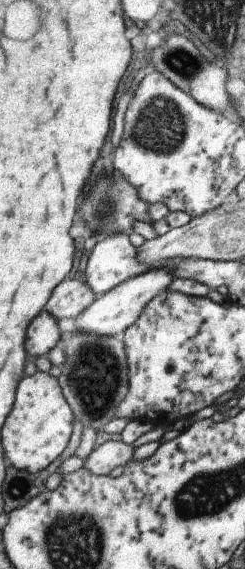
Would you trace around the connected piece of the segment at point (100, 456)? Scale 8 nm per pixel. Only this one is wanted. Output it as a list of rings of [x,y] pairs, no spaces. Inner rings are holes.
[[[112,438],[111,441],[101,443],[96,449],[93,448],[82,467],[93,475],[107,476],[115,467],[129,462],[132,452],[130,445]]]

